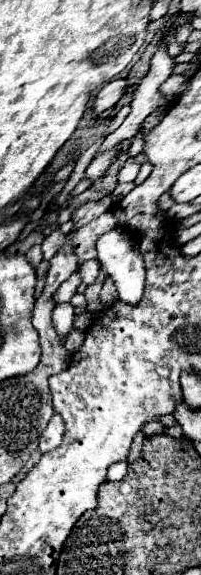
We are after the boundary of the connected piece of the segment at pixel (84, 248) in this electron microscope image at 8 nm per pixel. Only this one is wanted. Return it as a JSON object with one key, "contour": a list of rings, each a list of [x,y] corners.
{"contour":[[[105,212],[99,218],[91,220],[85,226],[79,228],[73,234],[73,244],[75,244],[75,254],[79,258],[79,262],[97,258],[97,250],[95,250],[95,242],[99,240],[99,236],[103,236],[105,232],[113,230],[117,226],[117,216],[113,216],[113,212]]]}

